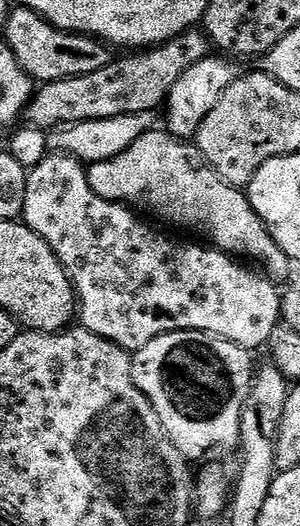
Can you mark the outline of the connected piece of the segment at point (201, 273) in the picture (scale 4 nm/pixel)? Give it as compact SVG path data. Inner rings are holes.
M59 151L49 152L47 157L42 159L42 163L38 163L33 169L28 170L28 182L26 183L26 203L24 204L24 212L22 220L38 235L42 235L42 239L46 239L46 243L50 243L50 247L54 251L54 255L58 257L62 263L65 273L68 274L69 281L72 282L72 289L76 293L76 304L78 306L78 321L85 329L89 329L94 335L102 335L102 339L112 341L115 345L129 351L135 351L146 347L146 343L150 343L154 339L158 339L158 335L166 335L174 331L202 331L203 333L213 333L227 341L233 341L235 345L240 345L243 349L256 351L256 348L267 346L270 335L274 331L274 327L281 324L282 321L282 293L278 288L275 289L273 282L269 280L263 272L257 271L255 268L249 267L247 264L241 263L237 258L229 257L227 253L223 253L221 249L214 249L204 243L196 243L200 245L187 245L184 241L171 241L164 233L159 233L156 229L151 229L143 216L137 215L129 206L115 201L107 201L98 195L94 195L94 191L90 191L90 183L88 182L88 170L85 162L79 161L77 157L70 153L61 153Z

